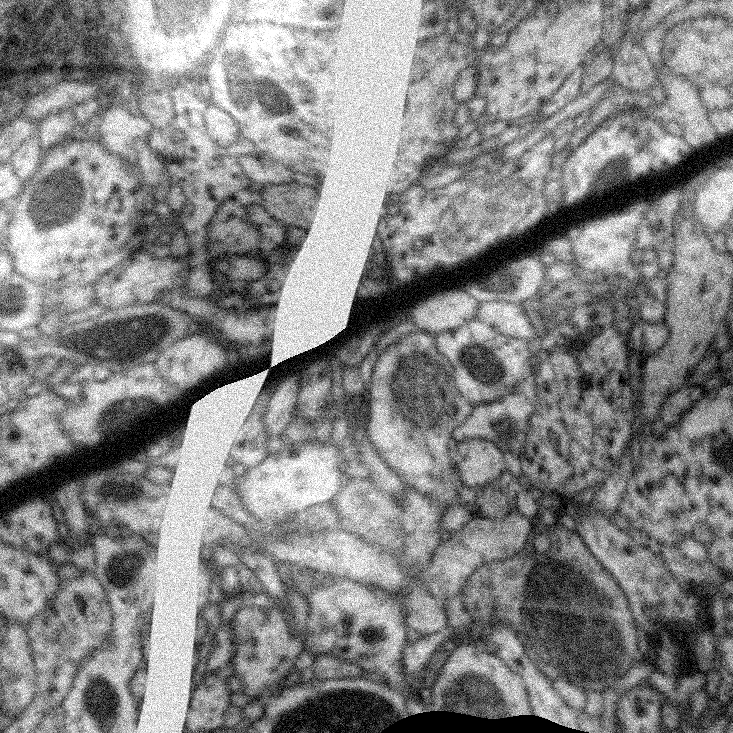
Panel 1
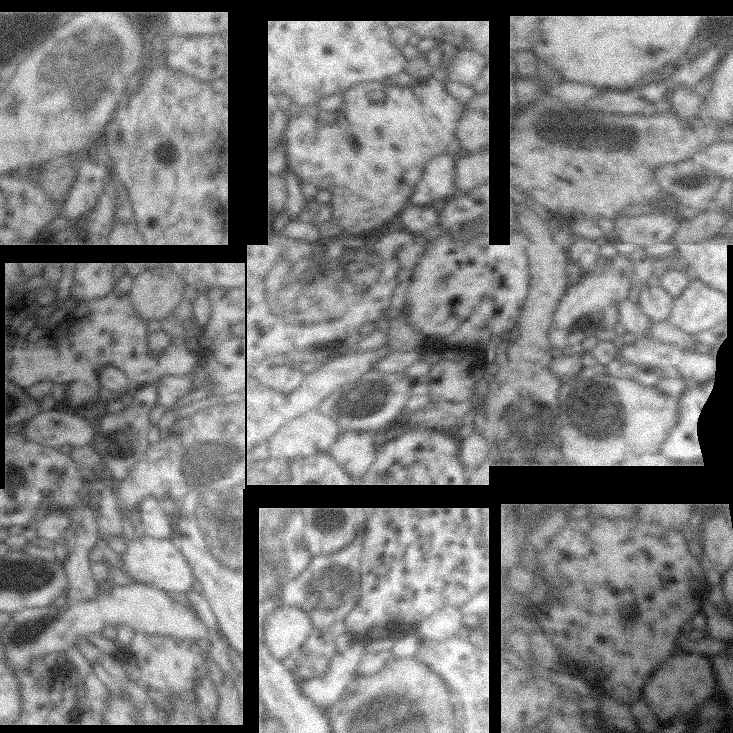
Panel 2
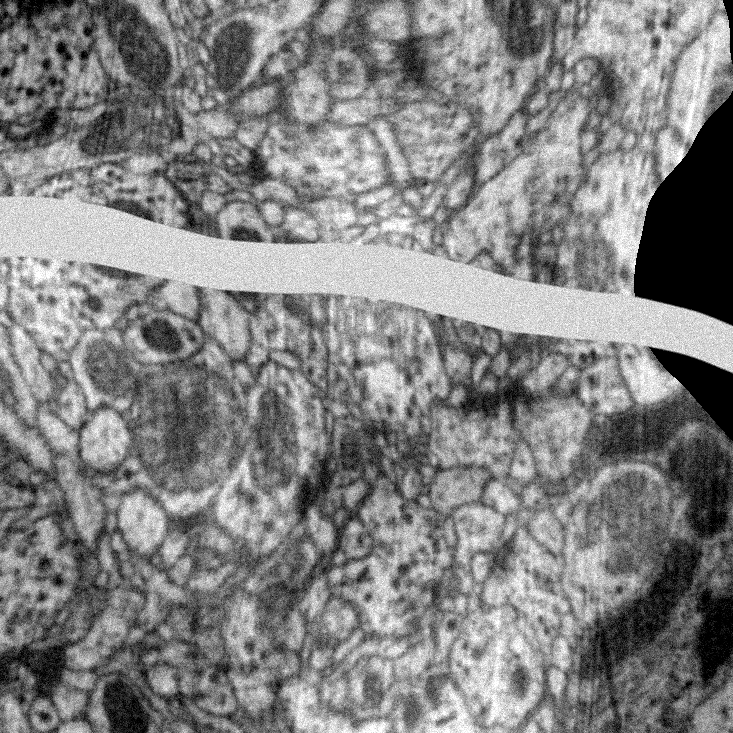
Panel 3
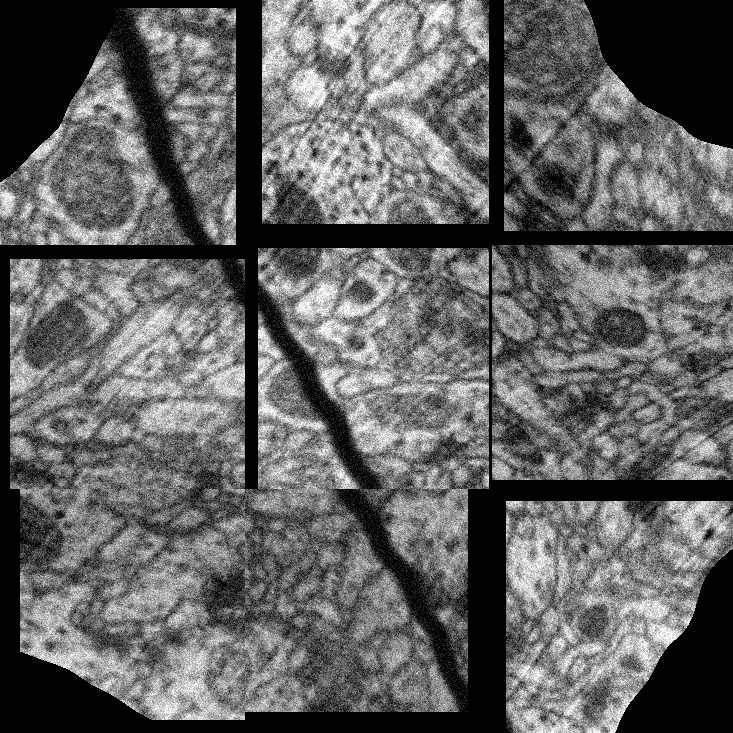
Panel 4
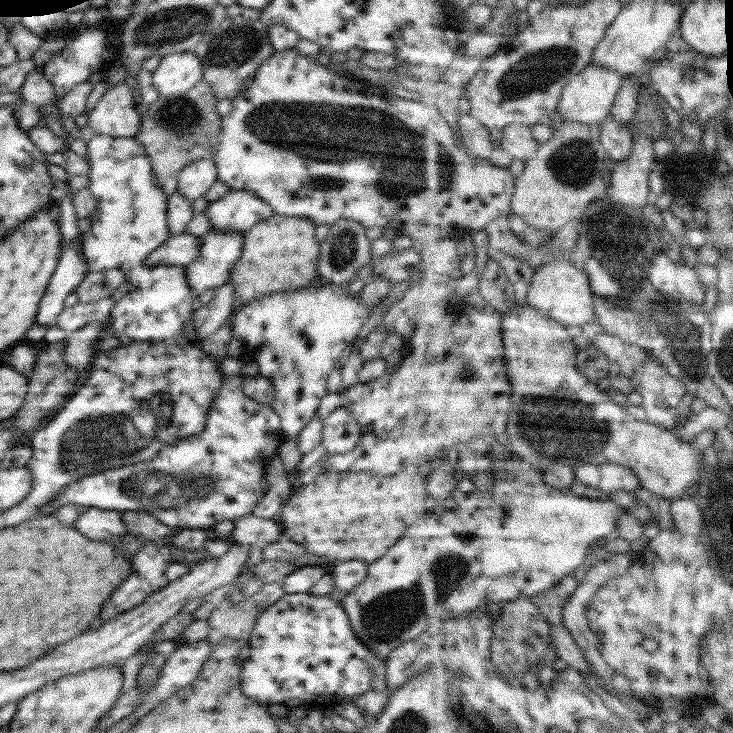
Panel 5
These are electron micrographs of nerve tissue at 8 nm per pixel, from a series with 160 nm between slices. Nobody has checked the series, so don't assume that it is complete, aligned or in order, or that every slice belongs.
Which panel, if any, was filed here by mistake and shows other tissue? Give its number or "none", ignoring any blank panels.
5

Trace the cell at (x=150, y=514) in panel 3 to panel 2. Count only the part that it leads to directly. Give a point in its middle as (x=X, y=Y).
(x=159, y=565)

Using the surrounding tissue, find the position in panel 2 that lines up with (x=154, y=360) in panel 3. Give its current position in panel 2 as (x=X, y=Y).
(x=317, y=538)

